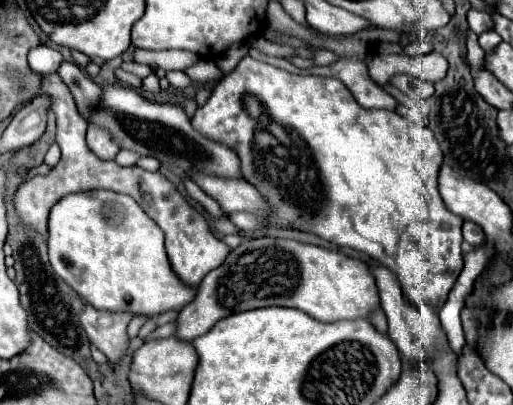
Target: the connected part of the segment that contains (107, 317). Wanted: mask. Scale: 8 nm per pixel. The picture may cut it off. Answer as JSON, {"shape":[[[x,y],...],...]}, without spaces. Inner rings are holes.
{"shape":[[[85,304],[85,310],[79,314],[79,318],[91,344],[99,348],[113,364],[119,364],[121,356],[125,356],[129,348],[127,324],[131,322],[133,312],[97,310]]]}

